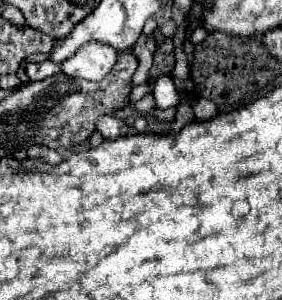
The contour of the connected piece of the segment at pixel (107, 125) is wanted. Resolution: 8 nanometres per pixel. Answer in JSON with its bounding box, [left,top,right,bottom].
[97,116,127,138]

